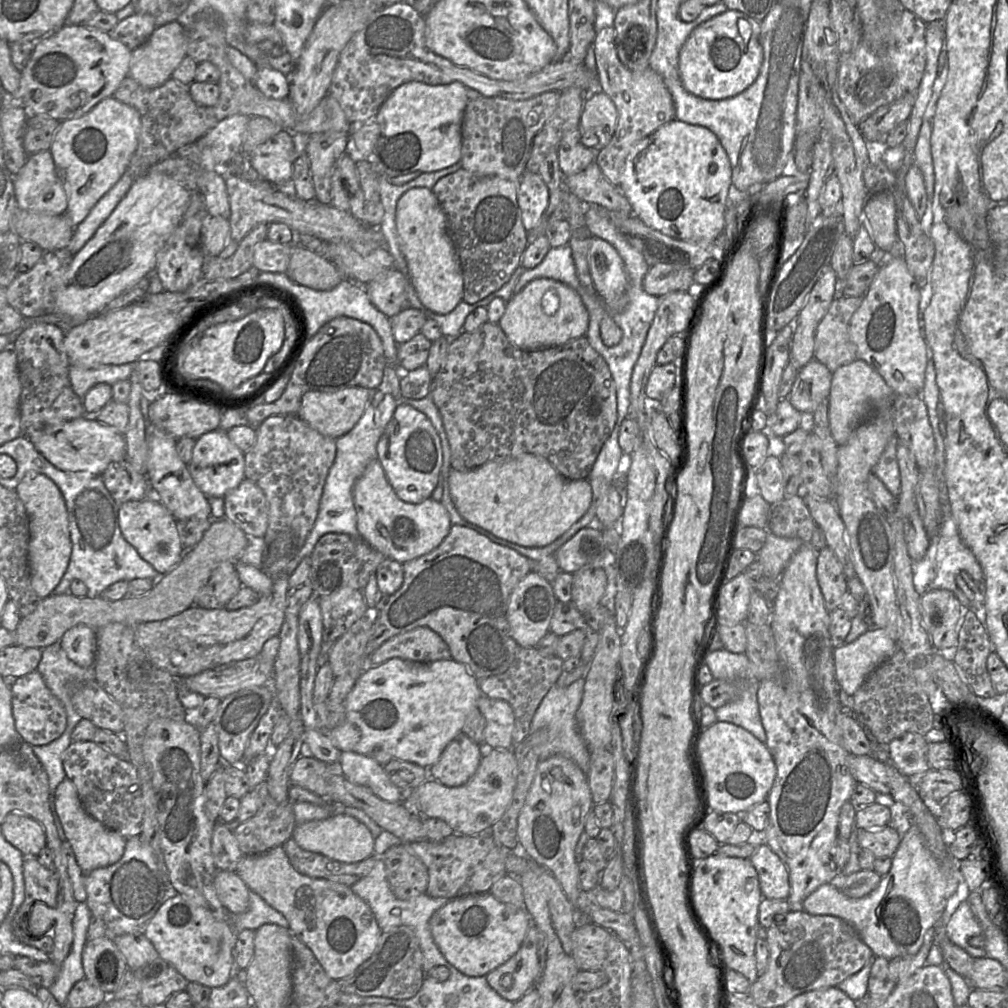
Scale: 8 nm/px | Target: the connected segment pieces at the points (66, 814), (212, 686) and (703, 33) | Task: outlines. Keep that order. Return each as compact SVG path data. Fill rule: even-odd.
M67 777L56 788L54 805L66 839L71 845L76 861L84 875L95 869L113 865L121 859L125 850L126 839L105 827L86 812L76 787Z
M258 654L252 658L230 662L193 676L187 676L183 679L183 682L189 691L196 692L204 697L215 697L222 700L237 691L251 686L269 686L269 682L274 675L274 663L275 661L266 660Z
M729 9L697 26L679 53L679 73L684 88L693 95L709 100L727 99L746 90L757 79L764 59L760 32L760 22L742 12Z

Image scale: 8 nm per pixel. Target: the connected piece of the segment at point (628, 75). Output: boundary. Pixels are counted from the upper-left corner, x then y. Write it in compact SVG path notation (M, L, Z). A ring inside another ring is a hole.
M614 26L601 29L595 36L593 46L597 76L602 90L611 98L618 112L615 133L609 143L596 152L595 163L605 178L619 187L626 157L633 146L667 122L676 119L676 110L671 93L656 71L650 67L642 72L633 72L620 61L615 44Z

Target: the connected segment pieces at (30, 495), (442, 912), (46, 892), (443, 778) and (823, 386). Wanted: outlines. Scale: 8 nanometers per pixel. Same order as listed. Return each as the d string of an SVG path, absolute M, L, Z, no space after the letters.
M36 472L27 474L16 492L30 519L28 558L31 586L37 596L44 599L54 593L70 562L72 542L66 503L58 486L46 475Z
M490 892L453 899L438 909L429 921L433 940L445 959L470 977L486 976L507 962L520 949L532 924L524 907L504 904Z
M25 857L23 861L23 876L25 884L26 914L36 902L43 902L55 909L58 896L58 877L56 872L43 867L37 857Z
M463 732L444 749L438 761L431 766L435 780L447 787L467 783L475 774L485 753L484 745L475 743Z
M812 359L799 370L786 399L800 412L814 413L820 403L828 400L831 381L831 371L821 362Z

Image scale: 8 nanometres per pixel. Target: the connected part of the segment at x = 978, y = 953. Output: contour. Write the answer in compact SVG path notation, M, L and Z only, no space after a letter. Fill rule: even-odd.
M963 900L945 926L948 938L964 949L973 958L987 956L984 948L971 946L968 941L973 936L983 934L982 927L976 920L967 900Z

